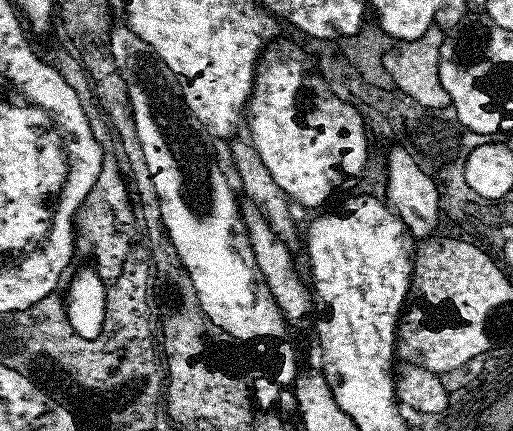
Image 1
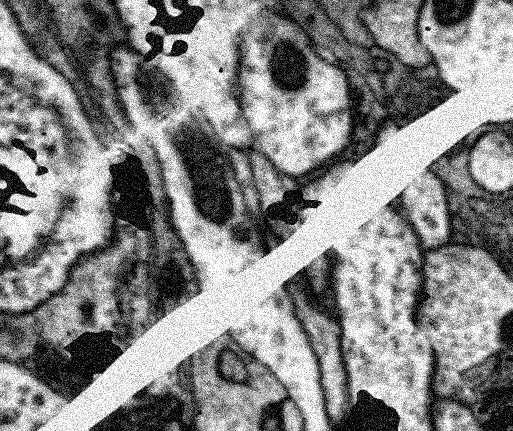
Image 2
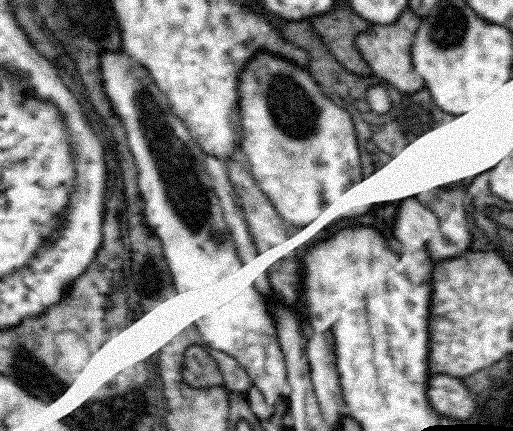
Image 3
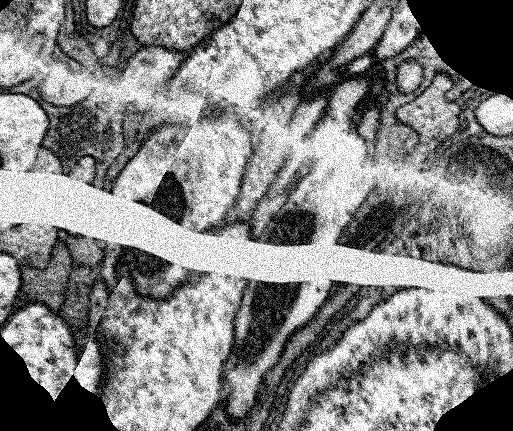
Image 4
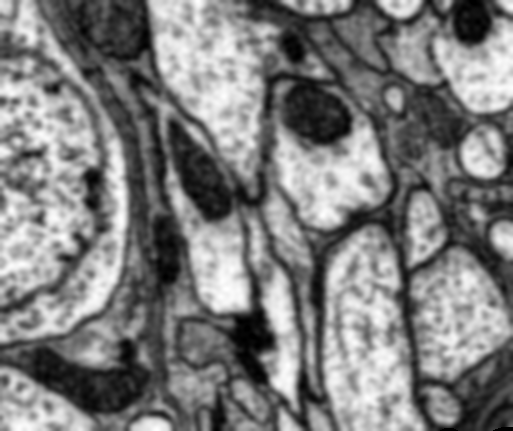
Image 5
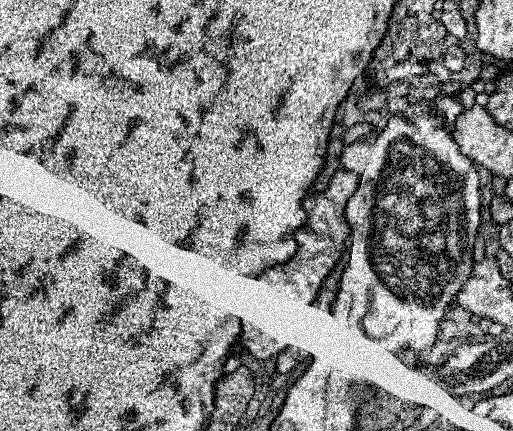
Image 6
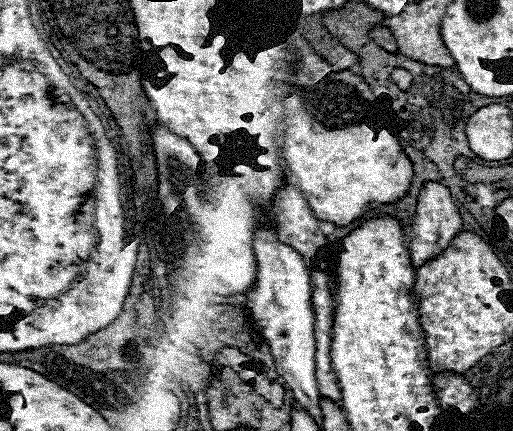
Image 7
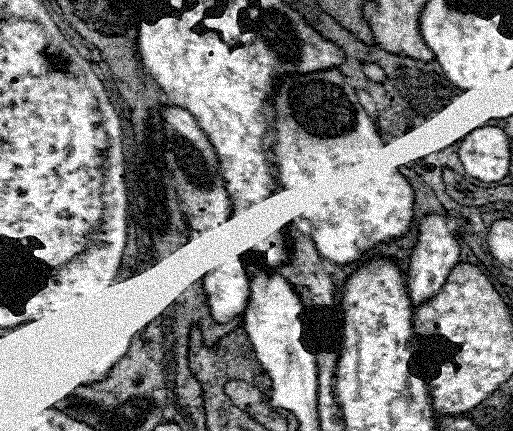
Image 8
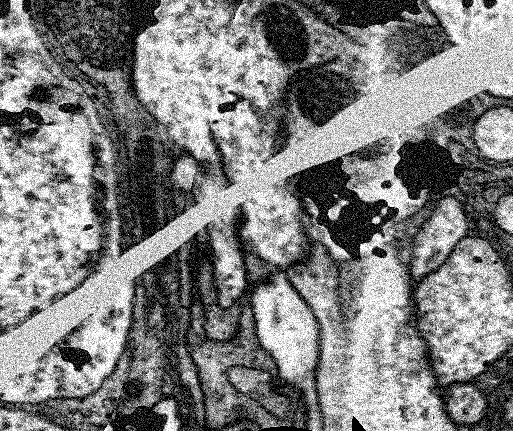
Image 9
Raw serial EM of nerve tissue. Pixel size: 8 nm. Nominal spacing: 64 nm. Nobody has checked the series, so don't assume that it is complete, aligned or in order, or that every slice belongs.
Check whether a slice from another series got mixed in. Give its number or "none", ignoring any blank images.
6

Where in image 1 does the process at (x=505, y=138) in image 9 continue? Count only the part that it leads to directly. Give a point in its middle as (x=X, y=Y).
(x=492, y=170)

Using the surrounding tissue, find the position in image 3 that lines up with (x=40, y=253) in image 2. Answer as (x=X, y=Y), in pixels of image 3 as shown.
(x=20, y=261)

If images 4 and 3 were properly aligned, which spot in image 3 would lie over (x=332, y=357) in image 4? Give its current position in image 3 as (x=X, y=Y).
(x=102, y=190)

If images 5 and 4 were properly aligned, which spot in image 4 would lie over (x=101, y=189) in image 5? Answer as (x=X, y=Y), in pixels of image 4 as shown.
(x=347, y=364)

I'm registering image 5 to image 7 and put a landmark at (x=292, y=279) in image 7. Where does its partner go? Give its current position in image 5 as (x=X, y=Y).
(x=281, y=294)

